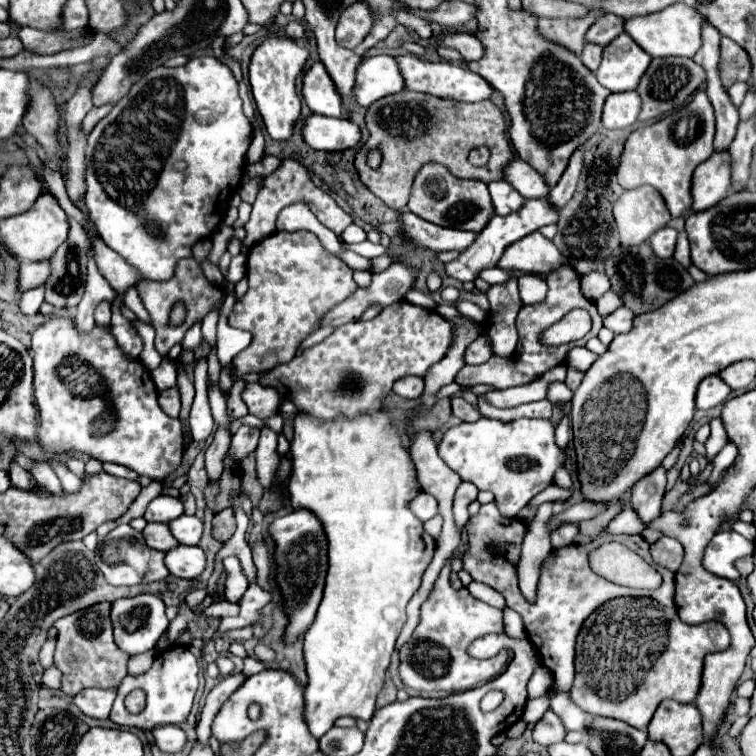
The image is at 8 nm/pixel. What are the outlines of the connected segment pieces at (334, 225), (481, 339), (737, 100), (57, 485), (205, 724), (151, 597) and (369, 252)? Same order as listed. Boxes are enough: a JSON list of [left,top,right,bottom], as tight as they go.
[[243,158,351,248],[463,336,493,366],[727,82,747,108],[31,462,63,494],[197,657,246,744],[111,594,169,656],[342,240,385,258]]

